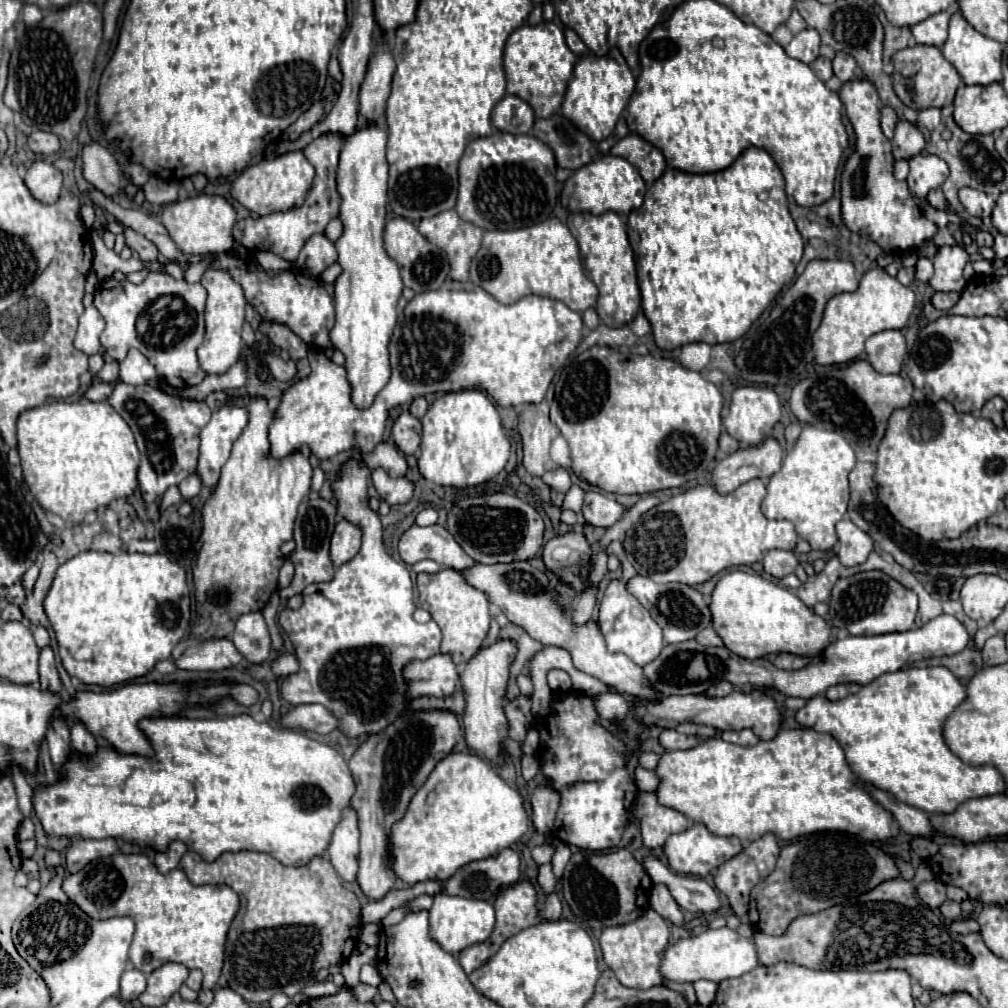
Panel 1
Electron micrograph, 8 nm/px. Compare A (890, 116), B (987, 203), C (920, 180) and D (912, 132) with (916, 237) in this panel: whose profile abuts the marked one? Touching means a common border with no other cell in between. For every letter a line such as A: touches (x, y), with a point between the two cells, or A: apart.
A: touches (880, 125)
B: apart
C: touches (910, 191)
D: touches (891, 151)

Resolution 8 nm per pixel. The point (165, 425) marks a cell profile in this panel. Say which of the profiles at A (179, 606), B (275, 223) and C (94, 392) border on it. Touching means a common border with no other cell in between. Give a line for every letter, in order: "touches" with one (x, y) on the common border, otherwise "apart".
A: apart
B: apart
C: touches (111, 392)

